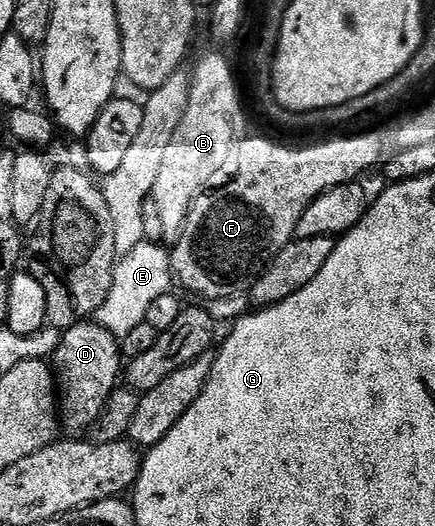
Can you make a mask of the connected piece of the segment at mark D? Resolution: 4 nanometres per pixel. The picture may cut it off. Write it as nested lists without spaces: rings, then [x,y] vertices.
[[[83,320],[61,334],[52,356],[52,369],[59,395],[59,424],[65,438],[83,438],[94,426],[108,397],[119,384],[123,367],[119,340],[101,323]]]

